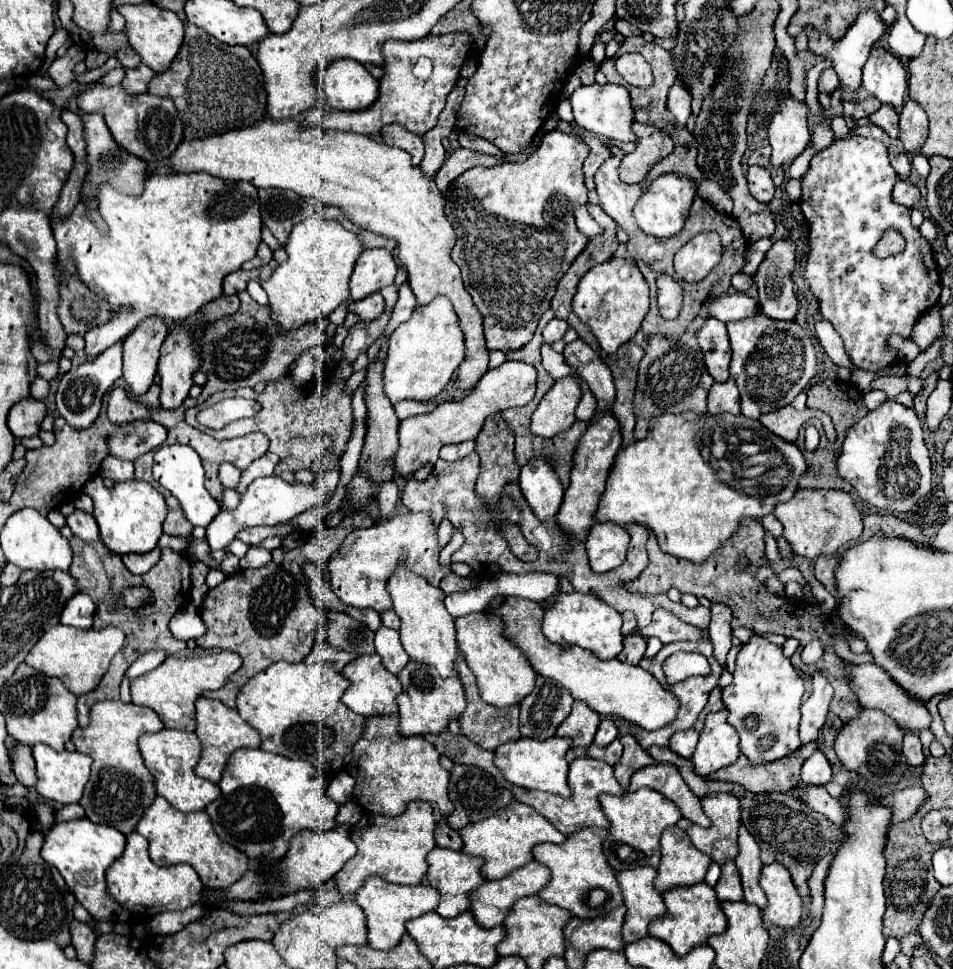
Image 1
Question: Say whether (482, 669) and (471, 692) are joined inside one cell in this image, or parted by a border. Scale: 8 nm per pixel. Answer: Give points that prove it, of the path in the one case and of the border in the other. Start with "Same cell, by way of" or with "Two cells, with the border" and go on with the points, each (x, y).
Two cells, with the border (459, 649), (463, 651), (467, 665), (476, 677), (481, 699), (485, 703), (498, 708), (519, 705)

